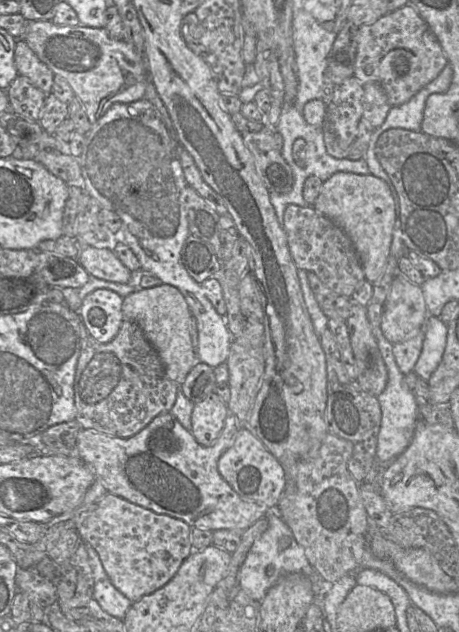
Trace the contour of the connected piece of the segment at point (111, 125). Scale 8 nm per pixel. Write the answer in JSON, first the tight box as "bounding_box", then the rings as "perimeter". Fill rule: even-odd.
{"bounding_box":[77,98,233,368],"perimeter":[[[142,98],[131,103],[114,103],[84,134],[85,146],[77,158],[84,178],[84,190],[97,200],[100,207],[115,212],[121,219],[119,236],[137,257],[144,273],[158,277],[162,283],[180,290],[189,310],[196,318],[198,329],[198,352],[200,362],[212,368],[226,363],[233,341],[226,319],[221,316],[197,283],[186,271],[181,262],[181,249],[190,234],[187,220],[187,188],[181,167],[179,142],[171,136],[157,109]]]}

